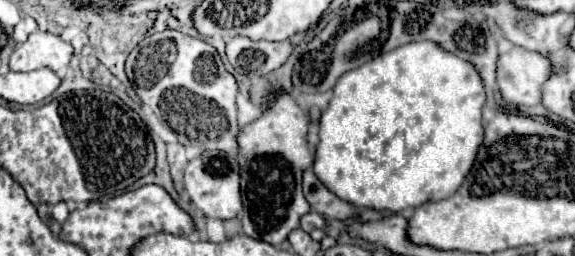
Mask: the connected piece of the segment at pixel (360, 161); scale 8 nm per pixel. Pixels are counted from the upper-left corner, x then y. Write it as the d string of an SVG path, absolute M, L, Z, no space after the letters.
M429 40L403 44L401 48L395 48L395 50L387 52L387 54L381 54L381 56L365 62L363 66L359 66L355 70L345 72L341 76L341 80L335 84L329 108L321 116L319 146L317 146L317 152L315 152L313 170L315 170L317 178L333 194L337 194L341 200L347 200L347 202L351 202L355 206L361 206L361 208L401 212L401 210L405 210L409 206L417 208L417 206L421 206L425 202L437 202L437 200L449 198L453 192L457 192L457 188L461 186L461 182L469 174L469 168L473 168L473 160L477 156L477 148L481 148L481 140L483 140L481 112L483 112L483 106L485 106L485 98L487 96L485 96L483 80L481 80L479 72L473 68L473 64L469 64L467 60L461 60L459 56L453 56L451 52L445 52L439 44L433 44Z

